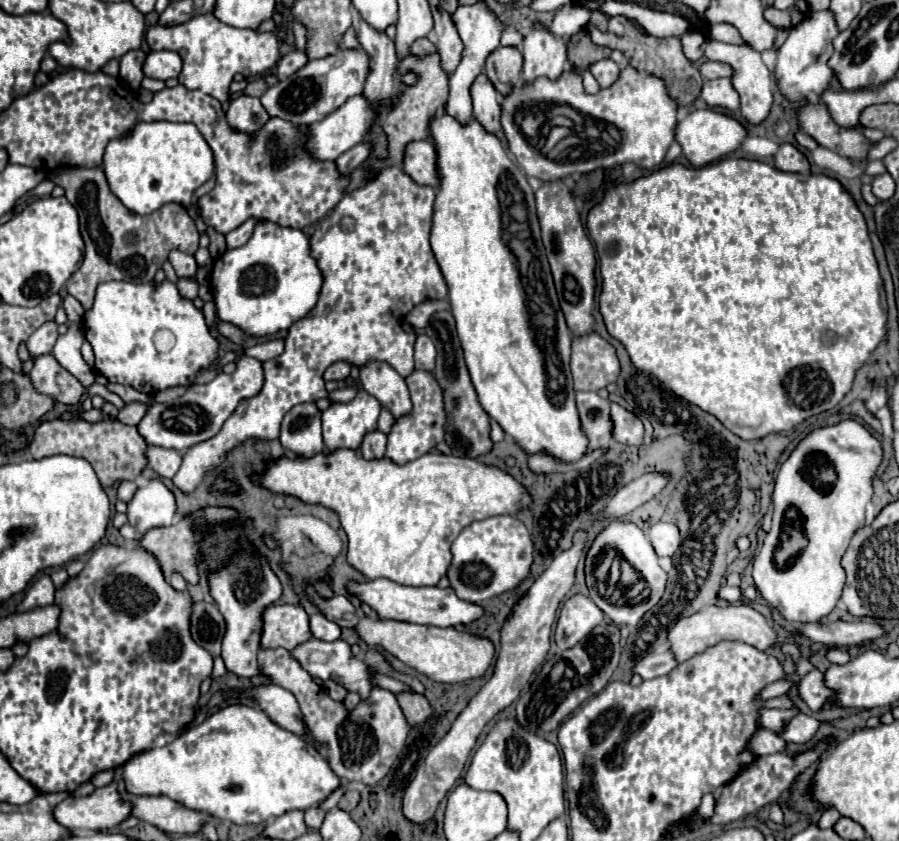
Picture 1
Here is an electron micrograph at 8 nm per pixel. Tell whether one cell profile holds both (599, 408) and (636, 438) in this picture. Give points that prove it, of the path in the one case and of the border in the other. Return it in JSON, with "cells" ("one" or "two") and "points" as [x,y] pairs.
{"cells":"two","points":[[611,403],[610,418],[613,426],[613,441]]}

